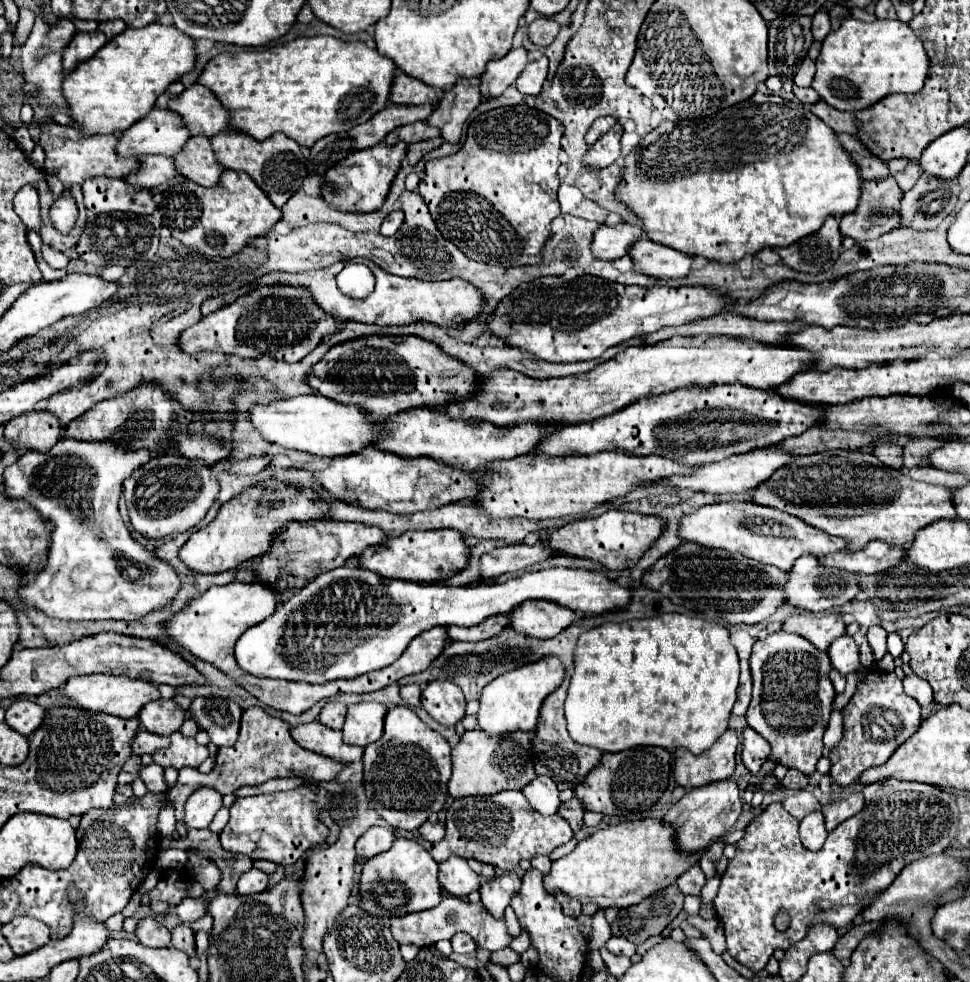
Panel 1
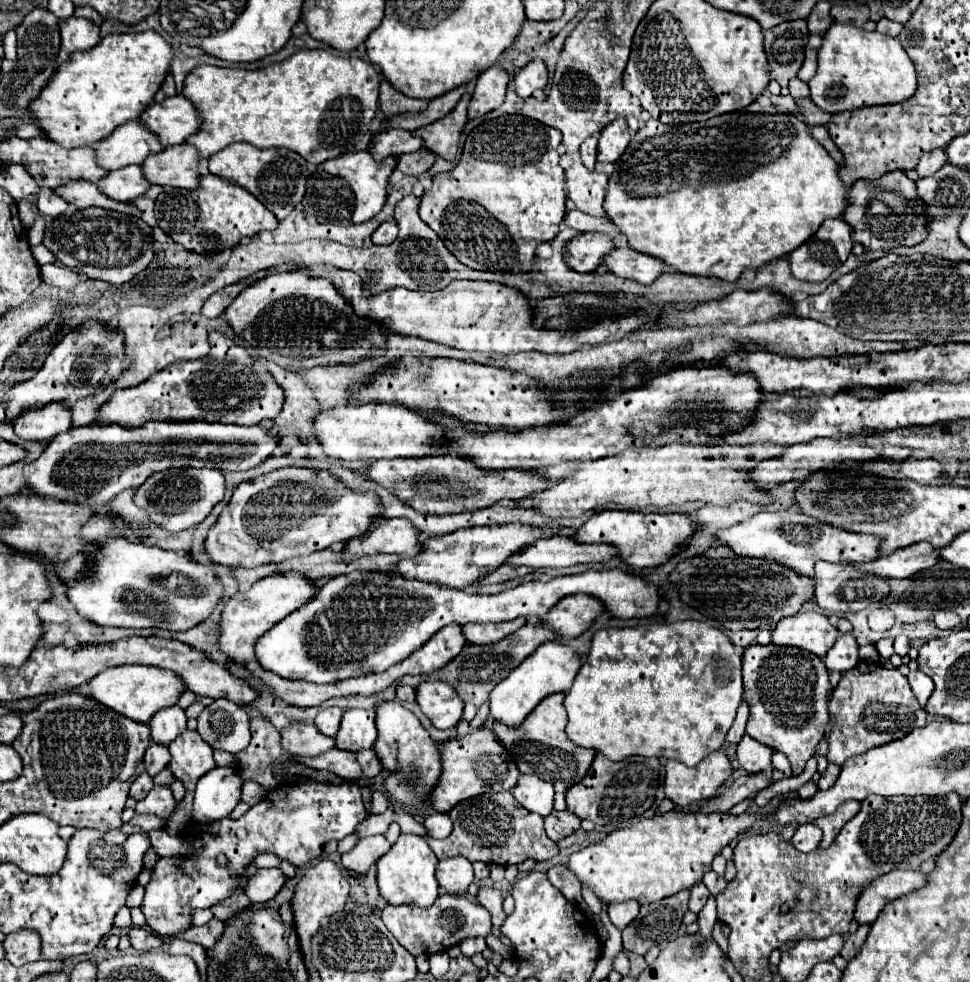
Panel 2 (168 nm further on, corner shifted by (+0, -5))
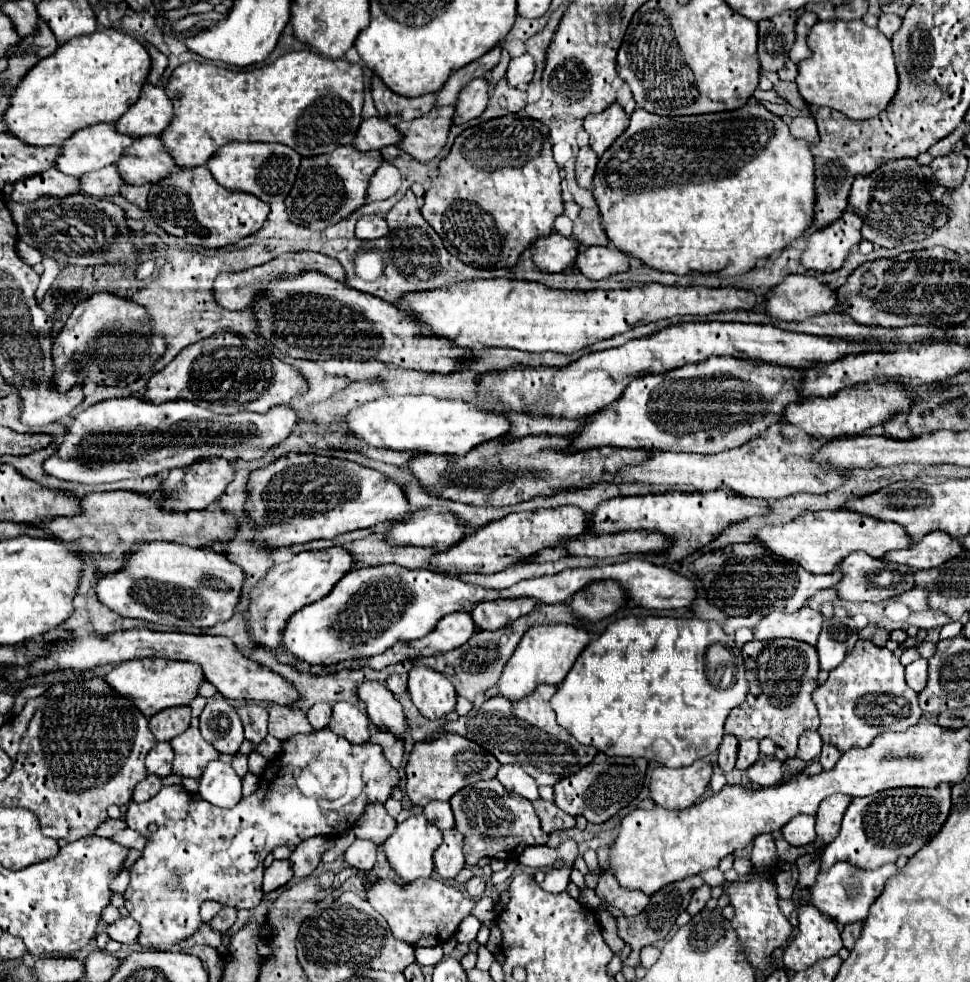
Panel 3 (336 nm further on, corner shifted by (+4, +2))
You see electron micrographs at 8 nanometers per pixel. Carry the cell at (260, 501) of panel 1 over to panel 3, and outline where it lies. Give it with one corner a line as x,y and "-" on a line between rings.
290,454
250,474
246,512
258,526
256,544
268,544
280,548
280,546
304,544
318,538
334,538
344,532
372,528
380,522
402,522
404,518
410,518
412,508
406,498
406,492
392,478
386,478
378,470
340,458
326,458
314,454

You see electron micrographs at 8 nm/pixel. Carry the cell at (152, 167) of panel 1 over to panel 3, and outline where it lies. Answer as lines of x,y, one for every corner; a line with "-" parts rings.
106,166
106,168
80,176
80,192
94,196
94,198
114,196
114,194
118,194
118,188
122,184
124,182
122,182
116,166

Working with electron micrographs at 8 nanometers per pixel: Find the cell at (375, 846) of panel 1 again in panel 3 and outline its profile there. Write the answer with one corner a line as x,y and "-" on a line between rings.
356,840
346,852
346,862
356,870
372,870
376,864
376,844
370,840

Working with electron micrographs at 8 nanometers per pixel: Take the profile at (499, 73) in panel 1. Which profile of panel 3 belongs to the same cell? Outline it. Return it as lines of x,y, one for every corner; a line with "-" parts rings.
476,78
470,84
466,84
460,94
458,102
454,106
454,124
464,124
468,120
478,118
488,104
488,84
484,78

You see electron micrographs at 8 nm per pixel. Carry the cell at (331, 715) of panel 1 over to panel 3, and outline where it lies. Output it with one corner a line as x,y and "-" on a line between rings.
320,702
318,706
312,706
312,708
308,710
306,716
308,716
308,722
312,724
314,730
322,730
322,728
326,728
328,722
330,722
332,706
326,704
326,702

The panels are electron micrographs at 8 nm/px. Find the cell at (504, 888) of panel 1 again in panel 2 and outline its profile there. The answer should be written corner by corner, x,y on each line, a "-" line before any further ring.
480,887
478,903
490,911
494,929
500,929
500,925
506,919
506,913
502,909
502,901
504,901
504,895
502,895
500,889
496,889
496,887

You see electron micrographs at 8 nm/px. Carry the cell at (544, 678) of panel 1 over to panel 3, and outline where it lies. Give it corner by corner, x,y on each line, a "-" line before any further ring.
542,624
542,626
532,626
516,646
512,658
504,666
502,678
498,682
500,696
516,702
522,696
528,696
534,692
538,684
554,684
558,686
568,670
572,668
574,660
578,654
584,650
584,646
590,642
590,634
576,624

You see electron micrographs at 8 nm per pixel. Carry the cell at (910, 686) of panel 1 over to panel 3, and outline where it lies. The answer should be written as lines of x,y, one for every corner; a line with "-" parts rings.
918,658
916,662
908,664
906,666
906,684
916,690
916,692
922,692
924,686
926,686
926,680
928,680
928,662
924,658

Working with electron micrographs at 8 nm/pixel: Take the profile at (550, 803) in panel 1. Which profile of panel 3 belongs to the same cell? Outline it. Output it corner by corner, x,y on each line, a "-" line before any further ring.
504,764
504,766
500,766
496,778
504,784
504,788
506,788
508,792
516,792
516,794
528,798
530,802
534,802
534,800
540,798
540,796
538,796
538,786
536,786
536,782
532,780
532,776
528,776
528,774
522,770
522,766

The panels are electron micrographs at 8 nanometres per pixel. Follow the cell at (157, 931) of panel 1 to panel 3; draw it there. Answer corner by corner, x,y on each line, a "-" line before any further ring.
130,916
120,918
106,928
106,934
120,944
134,944
138,938
138,922
134,922

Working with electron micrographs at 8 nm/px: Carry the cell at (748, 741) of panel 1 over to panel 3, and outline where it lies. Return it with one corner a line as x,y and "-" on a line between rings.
746,740
746,742
740,742
738,746
738,762
736,762
736,768
738,770
748,770
760,756
760,750
758,750
758,740

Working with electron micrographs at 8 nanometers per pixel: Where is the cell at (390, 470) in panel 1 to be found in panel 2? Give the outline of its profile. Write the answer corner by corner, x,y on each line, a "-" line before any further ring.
454,455
418,459
376,459
360,475
388,489
392,495
400,497
402,503
430,515
448,515
490,507
496,501
518,499
526,493
534,493
534,489
542,489
542,477
530,477
528,471
490,469
490,473
486,473
486,469
478,469
476,465
470,465
470,461
462,461
462,457

